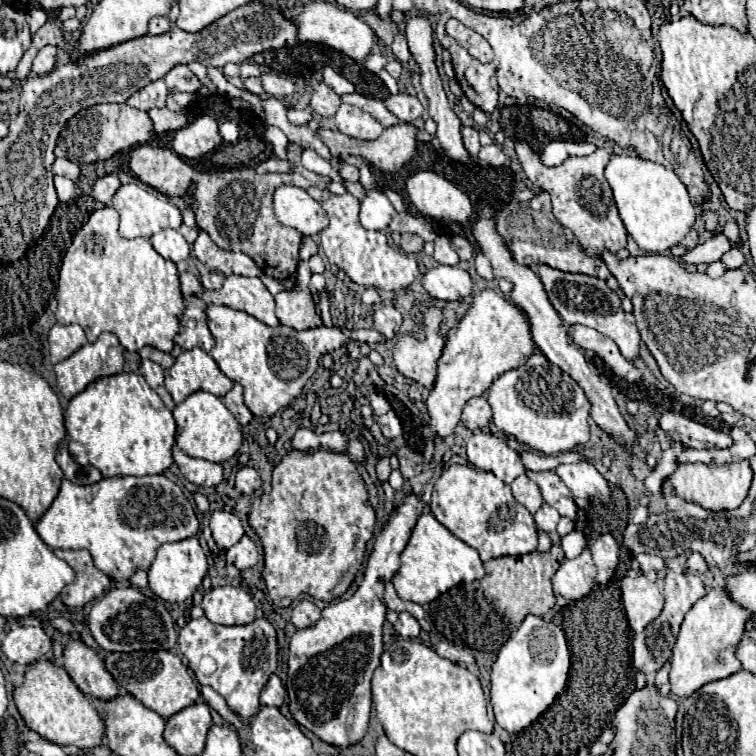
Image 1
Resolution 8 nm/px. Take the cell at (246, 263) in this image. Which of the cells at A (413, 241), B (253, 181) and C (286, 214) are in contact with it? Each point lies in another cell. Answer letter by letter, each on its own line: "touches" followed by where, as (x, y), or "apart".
A: apart
B: touches (233, 250)
C: apart

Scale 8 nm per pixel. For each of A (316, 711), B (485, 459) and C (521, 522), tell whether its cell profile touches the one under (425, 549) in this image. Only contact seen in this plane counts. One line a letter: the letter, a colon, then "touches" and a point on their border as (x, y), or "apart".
A: touches (405, 545)
B: apart
C: touches (455, 535)

